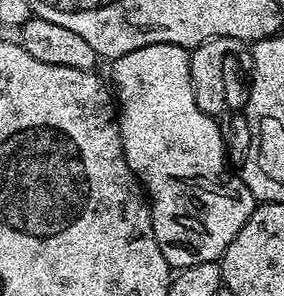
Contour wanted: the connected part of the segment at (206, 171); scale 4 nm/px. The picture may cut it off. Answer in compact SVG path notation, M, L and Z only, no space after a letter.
M150 44L111 63L111 85L118 103L120 139L126 164L136 173L150 199L154 240L158 240L162 256L166 256L173 268L219 262L226 248L230 248L230 240L242 232L242 224L250 220L258 205L250 188L246 188L239 176L228 171L228 162L224 159L224 134L216 123L219 121L202 112L194 100L188 55L189 51L183 46Z

